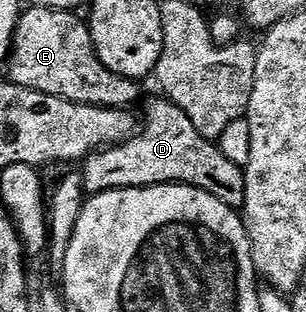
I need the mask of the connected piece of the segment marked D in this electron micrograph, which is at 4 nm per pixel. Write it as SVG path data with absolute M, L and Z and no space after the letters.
M160 100L146 107L143 124L129 140L114 145L112 149L98 149L85 158L83 180L86 194L96 195L112 189L145 189L148 185L190 185L199 191L207 191L207 195L215 195L215 199L219 199L219 203L227 203L227 207L241 210L245 202L244 168L227 159L217 143L199 135L199 131L195 131L195 123L187 119L187 115L174 101Z

